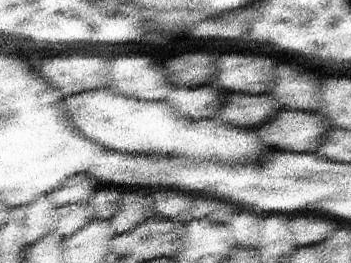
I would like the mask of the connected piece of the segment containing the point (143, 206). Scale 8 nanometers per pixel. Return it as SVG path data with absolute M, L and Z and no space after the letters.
M154 190L150 194L128 192L122 194L122 207L120 211L108 221L114 225L114 233L126 233L141 225L146 219L156 215L156 202L154 202Z

